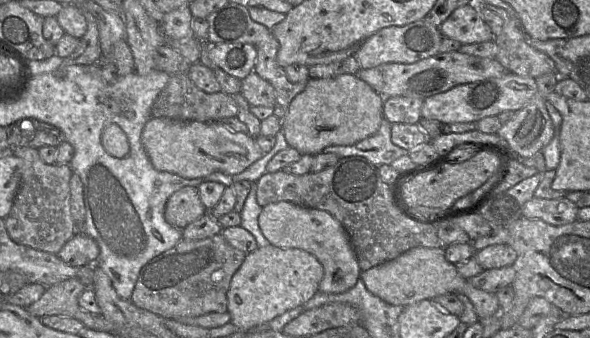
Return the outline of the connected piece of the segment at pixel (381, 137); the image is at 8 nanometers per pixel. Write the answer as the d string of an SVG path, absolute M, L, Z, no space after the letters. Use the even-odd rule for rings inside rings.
M384 118L374 135L354 145L328 146L323 149L322 153L335 153L339 158L360 156L375 166L391 165L392 161L409 154L405 149L392 143L391 125Z

